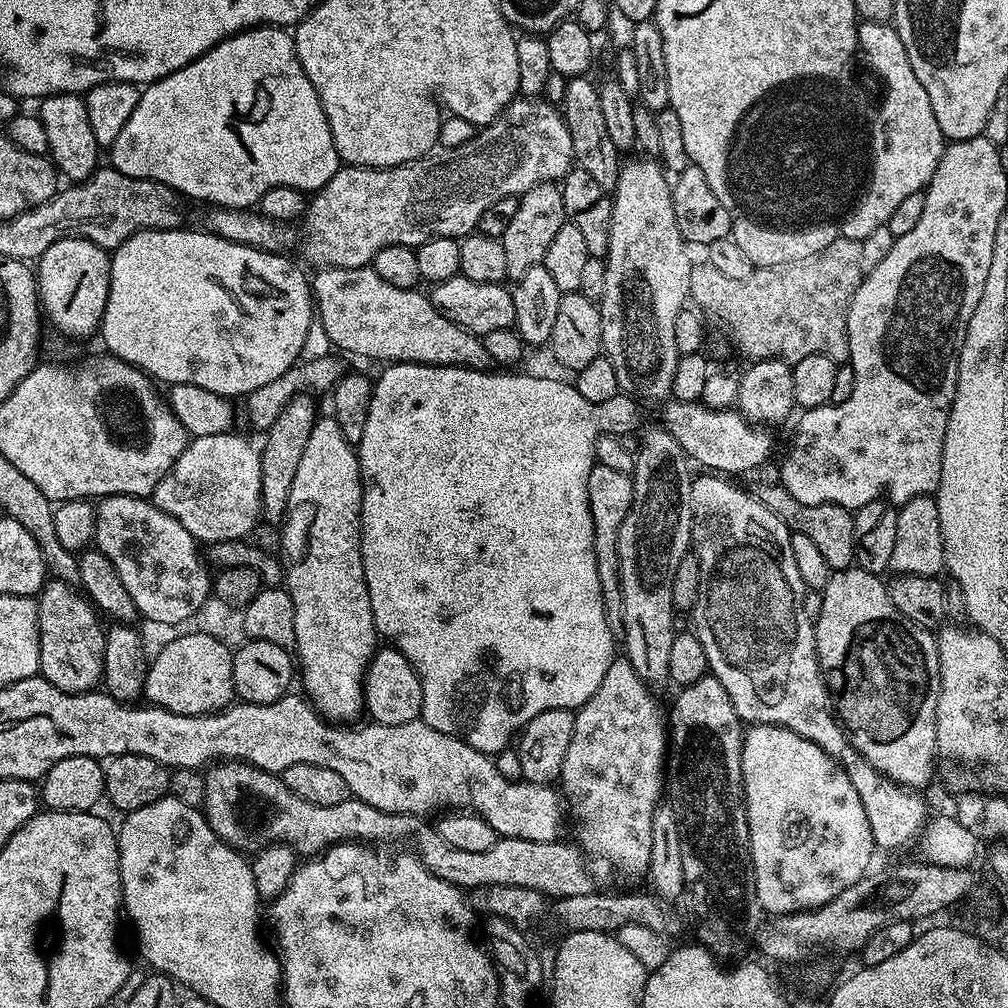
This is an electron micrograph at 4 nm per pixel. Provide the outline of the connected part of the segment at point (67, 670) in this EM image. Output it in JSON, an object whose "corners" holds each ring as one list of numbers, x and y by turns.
{"corners":[[52,578,40,589,36,609,40,627,39,675,63,692,93,691,104,675,106,628,100,625,101,617,92,601,79,587]]}

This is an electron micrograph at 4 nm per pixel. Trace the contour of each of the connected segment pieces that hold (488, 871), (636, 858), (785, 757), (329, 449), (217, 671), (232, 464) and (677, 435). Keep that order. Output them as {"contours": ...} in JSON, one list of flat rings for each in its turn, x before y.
{"contours":[[[222,760,203,773,204,803,202,811,208,824,228,843,244,854,255,854,269,844,288,844,297,854,311,858,331,848,333,844,345,842,387,842,392,846,403,846,415,850,426,870,446,882,455,884,461,890,485,888,486,886,522,886,526,890,538,890,546,898,565,900,571,896,581,896,594,891,592,872,588,869,589,861,582,855,575,843,564,844,560,840,554,842,526,842,526,838,497,838,490,850,458,850,458,846,450,846,442,834,427,819,406,814,390,814,386,810,374,810,374,806,366,806,366,802,349,798,338,802,338,806,318,806,314,802,306,802,298,798,284,785,277,773,256,768,253,764,244,764,241,760]],[[626,658,613,659,612,664,606,670,606,678,602,678,602,686,598,686,598,690,594,690,592,697,581,708,575,709,574,734,570,737,570,746,566,749,566,760,562,762,562,770,558,781,559,787,562,789,563,799,566,801,567,811,571,814,571,817,573,814,577,820,577,838,575,837,575,839,578,841,579,847,589,857,601,856,602,859,609,860,618,871,624,871,628,876,643,877,648,871,648,863,650,862,650,826,654,822,656,805,661,803,662,793,666,788,666,753,670,748,670,736,666,731,665,709,664,712,660,709,660,704,652,697,652,692,653,689,645,684,644,679,637,674,634,666]],[[754,724,744,733,742,746,744,801,748,811,748,853,752,855,754,886,765,913,785,916,795,912,814,912,842,890,869,875,872,852,877,851,858,799,858,790,844,769,830,759,817,744,794,734,780,724]],[[331,414,321,415,310,430,298,470,294,470,294,486,290,486,288,509,282,525,282,560,286,565,286,587,294,602,294,656,298,661,298,676,304,679,303,691,312,707,333,722,355,721,359,717,356,715,365,711,364,669,378,648,378,633,360,553,360,503,363,493,357,449,342,434]],[[189,630,151,657,143,699,149,705,174,714,210,716,221,712,236,696,232,654,233,649,218,638]],[[232,432,210,434,209,436,193,436,182,450,178,462,158,482,154,493,154,503,170,518,182,522,186,530,198,542,205,540,205,545,220,544,224,540,242,540,261,519,260,495,262,494,262,466,257,445,243,440]],[[675,398,669,399,663,405,664,420,662,427,671,434,682,446,685,456,689,461,701,464,701,469,711,470,716,474,732,474,728,472,752,472,755,468,760,468,768,460,768,455,772,452,771,431,760,426,753,426,749,421,740,415,739,411,726,408,705,408,700,402,682,402]]]}

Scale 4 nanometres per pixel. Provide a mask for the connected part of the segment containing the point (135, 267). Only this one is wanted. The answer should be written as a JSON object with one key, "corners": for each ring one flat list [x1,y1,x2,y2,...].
{"corners":[[157,228,146,232,139,232,122,242,119,248,111,253,110,259,110,294,106,302,106,310,100,319,98,336,104,339,109,353,141,368,152,377,153,381,165,380,165,385,189,384,202,386,202,390,210,390,219,396,229,398,247,397,248,393,258,390,258,386,266,386,266,382,274,382,281,374,286,374,305,355,304,343,308,340,308,331,314,328,314,301,309,277,287,255,278,252,263,252,238,242,230,242,221,236,215,236,207,230,200,232,184,232,179,228]]}

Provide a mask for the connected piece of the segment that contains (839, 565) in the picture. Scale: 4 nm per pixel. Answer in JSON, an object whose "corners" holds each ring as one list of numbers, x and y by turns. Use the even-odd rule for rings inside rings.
{"corners":[[779,482,764,484,758,489,760,501,766,505,791,533,806,534,818,546,822,558,826,558,829,568,839,570,853,567,856,559,856,539,854,538,854,515,849,509,837,504,819,504,806,506,806,502,798,502,794,494,790,494]]}

